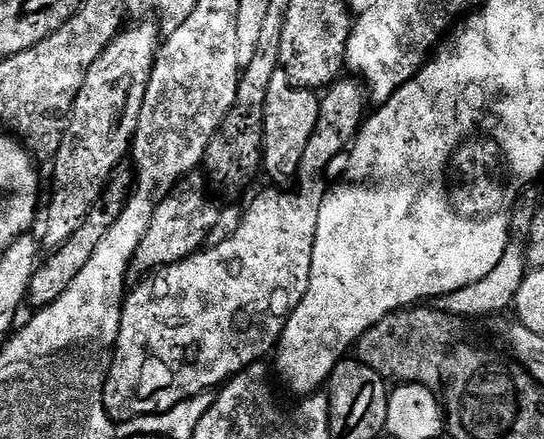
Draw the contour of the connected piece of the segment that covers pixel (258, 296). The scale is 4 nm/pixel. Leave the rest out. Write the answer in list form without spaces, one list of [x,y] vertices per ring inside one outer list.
[[[298,169],[298,174],[302,177],[302,189],[291,188],[287,191],[282,187],[269,187],[270,189],[264,190],[250,206],[246,205],[239,231],[227,242],[218,246],[218,253],[214,253],[209,247],[203,248],[180,263],[172,263],[162,269],[154,270],[153,273],[141,278],[135,284],[138,285],[135,289],[133,286],[129,290],[122,306],[118,346],[114,349],[114,361],[110,365],[110,374],[102,392],[102,402],[111,421],[121,423],[152,413],[167,413],[172,407],[176,407],[182,401],[187,401],[190,397],[195,397],[198,393],[217,390],[219,386],[230,378],[238,376],[248,366],[261,362],[265,353],[275,352],[290,313],[296,311],[300,299],[304,299],[304,291],[308,291],[308,283],[312,275],[312,247],[316,243],[316,231],[320,219],[320,203],[328,192],[328,185],[318,185],[318,181],[310,181],[310,169]]]

